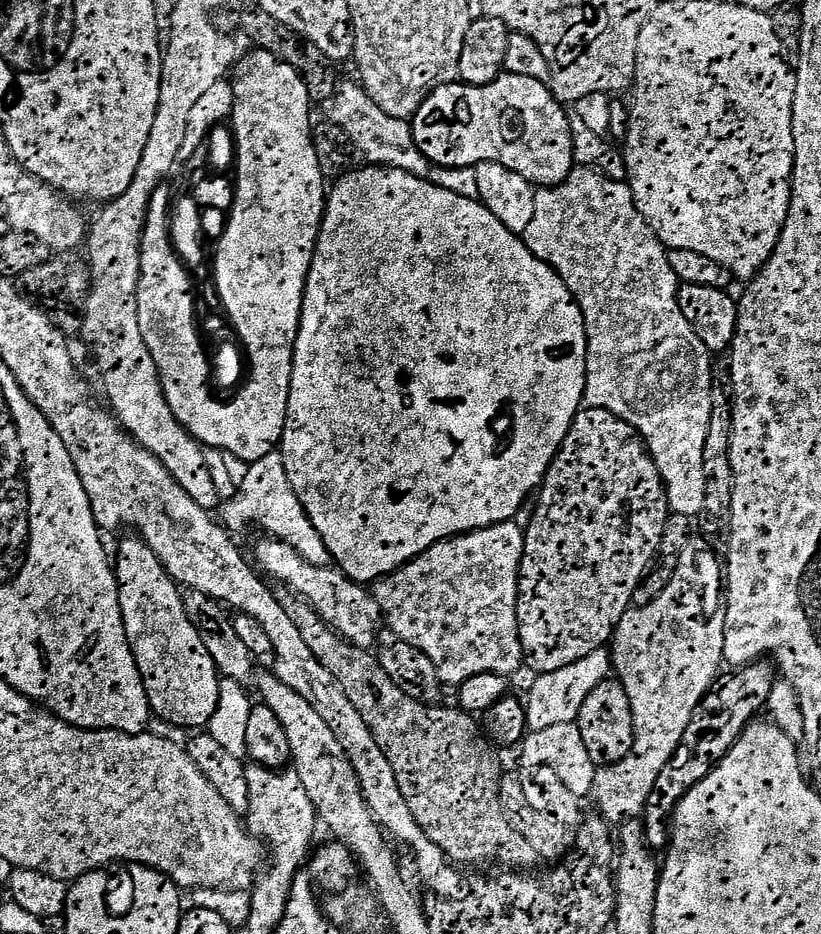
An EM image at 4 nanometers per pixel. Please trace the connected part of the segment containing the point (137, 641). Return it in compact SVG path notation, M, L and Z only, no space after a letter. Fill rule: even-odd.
M135 534L129 537L129 540L122 541L120 549L114 552L114 571L126 634L144 683L148 704L157 717L160 715L162 719L169 720L172 724L185 724L188 728L196 728L192 730L203 729L218 706L222 677L216 671L214 658L210 658L206 646L202 646L198 630L194 630L190 618L186 618L184 598L176 581L162 566L154 550L146 546L144 540Z

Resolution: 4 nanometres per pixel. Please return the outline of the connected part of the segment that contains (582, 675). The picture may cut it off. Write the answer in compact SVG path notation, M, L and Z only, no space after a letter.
M603 647L562 670L537 675L533 679L536 681L533 682L532 689L529 690L524 700L528 732L547 730L550 726L566 726L576 723L582 710L582 702L590 698L590 690L594 690L609 679L612 671L612 657L609 649Z

